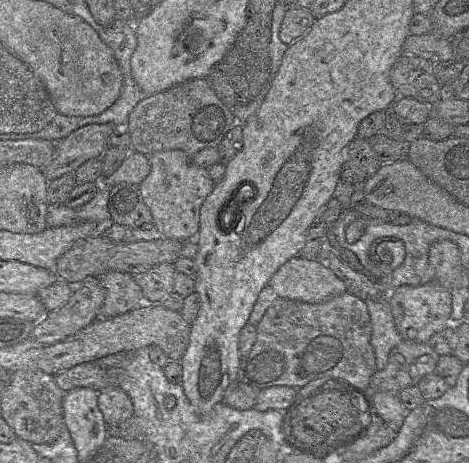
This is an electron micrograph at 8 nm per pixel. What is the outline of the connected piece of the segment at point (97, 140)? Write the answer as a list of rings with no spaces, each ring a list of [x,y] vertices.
[[[89,124],[56,141],[52,162],[42,170],[47,181],[75,172],[90,159],[100,158],[109,147],[109,137],[117,126]]]

